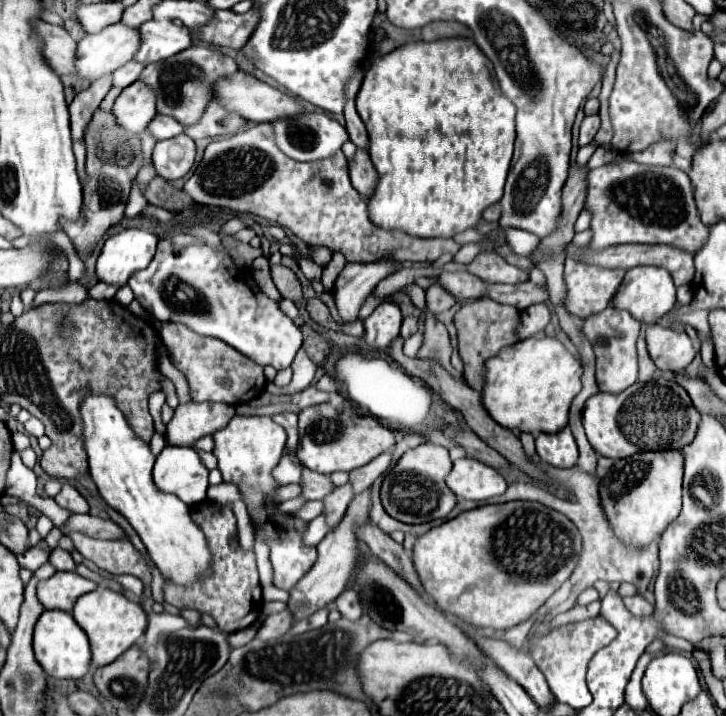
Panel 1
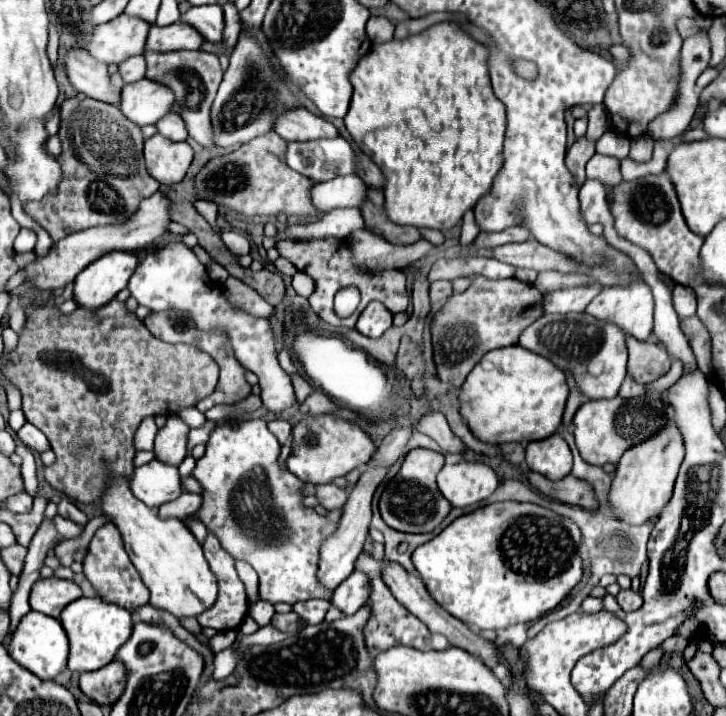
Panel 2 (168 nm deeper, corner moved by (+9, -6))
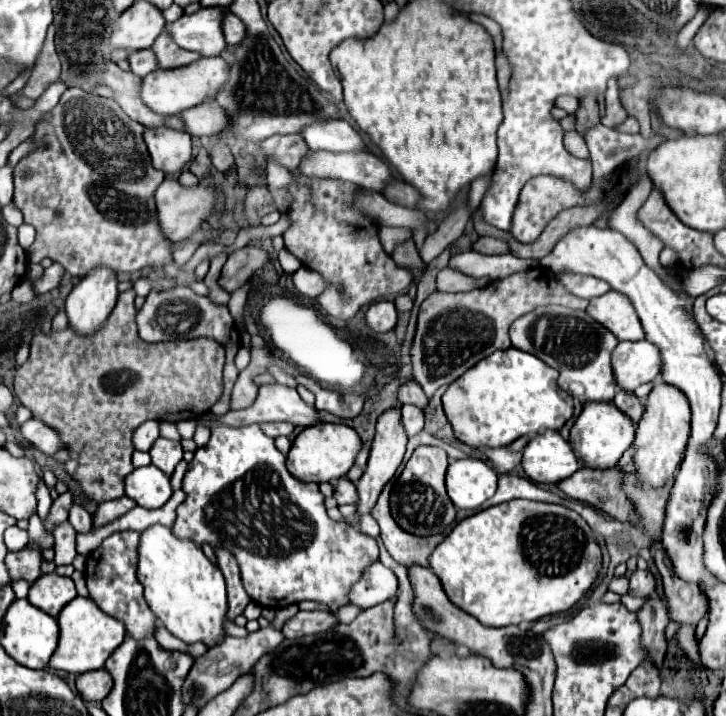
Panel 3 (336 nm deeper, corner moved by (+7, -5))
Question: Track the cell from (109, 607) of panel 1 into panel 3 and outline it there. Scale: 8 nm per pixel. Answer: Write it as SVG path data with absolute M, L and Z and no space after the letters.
M76 597L72 599L58 615L58 625L60 625L60 641L50 657L50 667L66 673L86 673L94 669L102 669L106 659L112 655L112 651L124 641L126 629L118 619L112 619L110 615L102 613L98 605L92 599L86 597Z

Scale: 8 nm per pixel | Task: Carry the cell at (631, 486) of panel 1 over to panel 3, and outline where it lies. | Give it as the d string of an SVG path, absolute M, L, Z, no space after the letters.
M656 381L652 391L644 401L644 415L636 425L634 439L634 469L636 475L646 481L646 485L660 487L676 473L678 463L686 451L690 435L690 405L686 403L686 395L678 391L678 387L670 387L668 383Z

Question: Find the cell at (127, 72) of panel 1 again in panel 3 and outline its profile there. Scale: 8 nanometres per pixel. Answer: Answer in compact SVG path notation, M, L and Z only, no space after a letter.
M152 49L134 51L134 53L130 53L128 61L130 61L132 73L136 73L138 77L146 77L150 71L158 69L158 59L156 59L156 55L154 55Z

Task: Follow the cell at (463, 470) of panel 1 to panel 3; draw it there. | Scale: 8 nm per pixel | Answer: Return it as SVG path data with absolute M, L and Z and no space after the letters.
M460 459L448 465L446 489L458 509L478 509L496 493L496 471L480 459Z

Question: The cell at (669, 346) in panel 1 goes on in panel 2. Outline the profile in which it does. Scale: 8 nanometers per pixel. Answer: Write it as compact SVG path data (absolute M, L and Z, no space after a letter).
M632 336L626 338L628 346L628 372L634 376L634 380L648 384L658 380L670 370L672 356L666 352L664 346L660 346L654 340L636 340Z

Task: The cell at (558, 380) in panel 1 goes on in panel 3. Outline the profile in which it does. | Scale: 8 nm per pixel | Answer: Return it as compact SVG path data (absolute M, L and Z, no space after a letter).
M510 347L488 355L466 375L450 383L442 395L444 413L454 437L470 447L506 447L522 435L560 429L574 415L574 403L558 387L556 379L556 369L526 351Z

